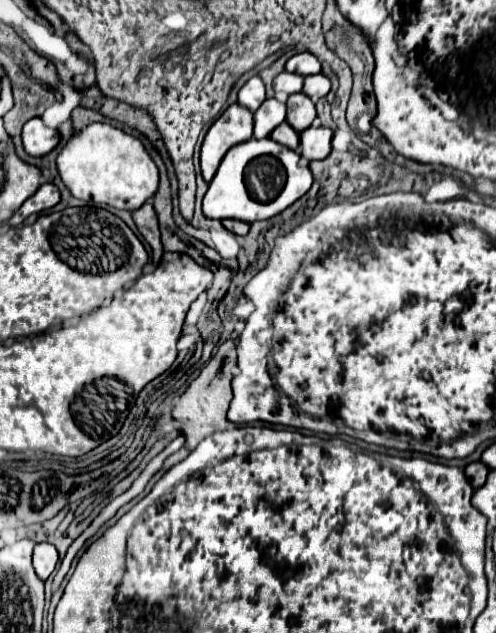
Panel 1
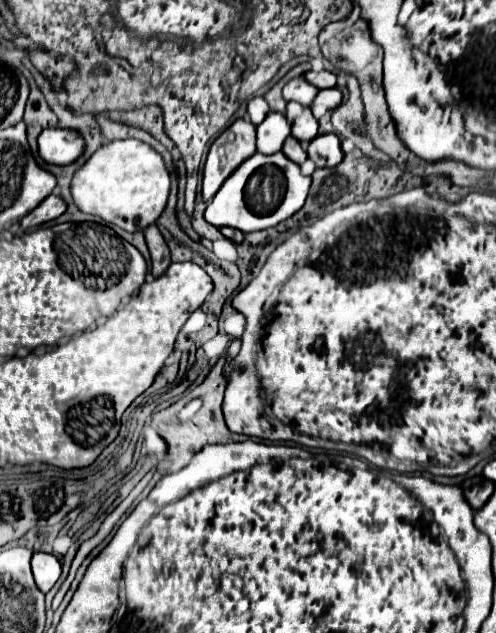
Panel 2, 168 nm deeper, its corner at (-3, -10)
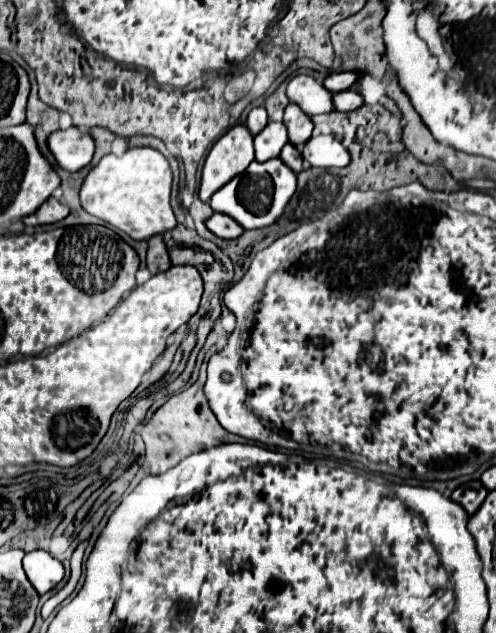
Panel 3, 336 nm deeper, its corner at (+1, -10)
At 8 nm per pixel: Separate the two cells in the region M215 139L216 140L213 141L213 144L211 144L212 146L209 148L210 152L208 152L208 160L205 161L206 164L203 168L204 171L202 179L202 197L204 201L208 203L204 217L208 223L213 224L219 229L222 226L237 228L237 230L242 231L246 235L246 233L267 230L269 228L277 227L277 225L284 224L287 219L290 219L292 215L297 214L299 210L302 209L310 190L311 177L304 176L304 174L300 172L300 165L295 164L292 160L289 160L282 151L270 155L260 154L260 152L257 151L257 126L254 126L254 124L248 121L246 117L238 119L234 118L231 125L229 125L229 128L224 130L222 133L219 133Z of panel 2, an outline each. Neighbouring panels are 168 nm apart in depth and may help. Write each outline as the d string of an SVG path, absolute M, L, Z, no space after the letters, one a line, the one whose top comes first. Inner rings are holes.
M246 117L234 118L229 128L219 133L215 139L209 148L208 160L205 161L203 168L202 197L207 203L214 198L230 174L257 151L257 126L254 126Z
M256 151L225 180L204 214L208 223L217 228L230 226L246 233L267 230L284 224L304 206L311 186L311 177L300 172L300 165L289 160L282 151L260 154Z

